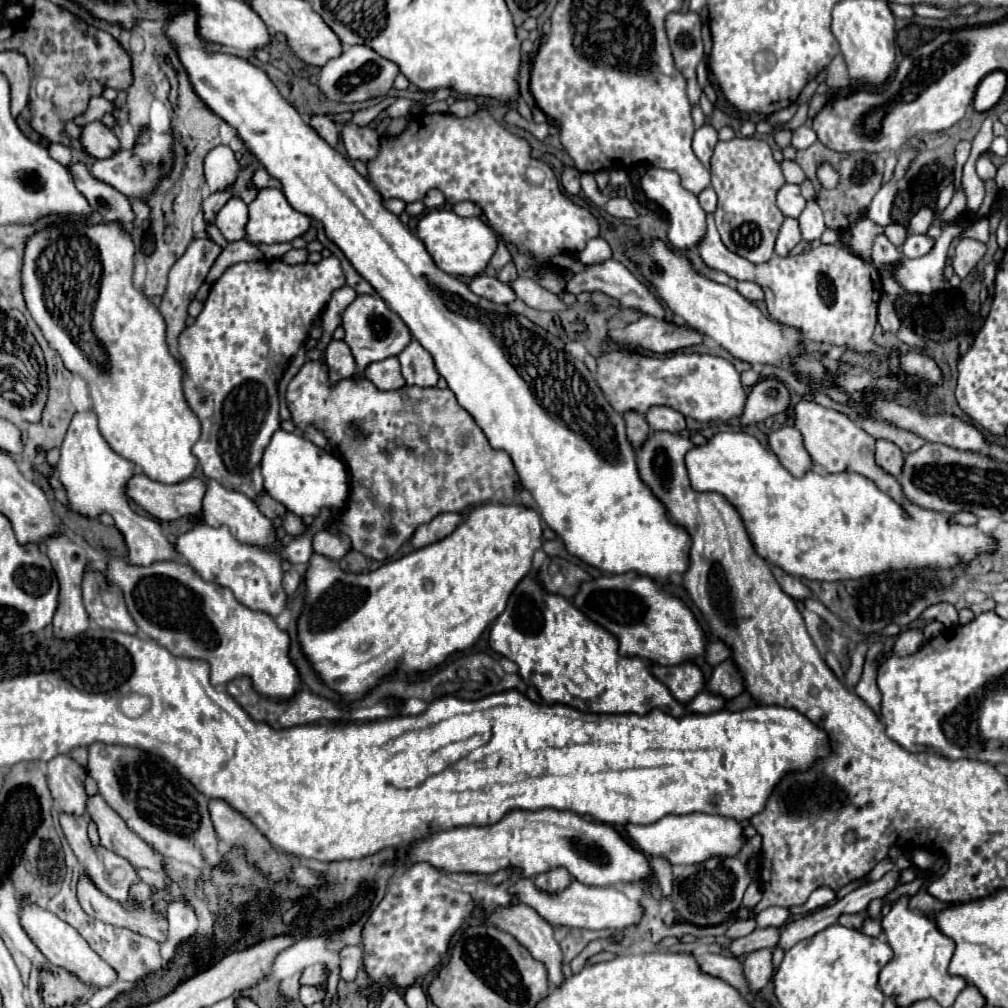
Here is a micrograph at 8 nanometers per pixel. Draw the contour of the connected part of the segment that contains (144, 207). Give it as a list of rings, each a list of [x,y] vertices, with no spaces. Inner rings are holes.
[[[132,199],[132,209],[136,213],[136,223],[140,225],[144,219],[148,219],[148,203],[144,199]]]

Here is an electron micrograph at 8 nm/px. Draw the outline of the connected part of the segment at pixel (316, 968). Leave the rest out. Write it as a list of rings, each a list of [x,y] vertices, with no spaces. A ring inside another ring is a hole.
[[[316,963],[316,965],[310,965],[304,969],[302,977],[300,977],[300,983],[302,985],[320,985],[328,979],[330,975],[330,969],[326,963]]]

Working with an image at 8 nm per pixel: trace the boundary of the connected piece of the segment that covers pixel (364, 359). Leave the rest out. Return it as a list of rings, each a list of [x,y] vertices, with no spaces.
[[[358,295],[342,313],[342,327],[346,331],[344,341],[348,343],[354,359],[356,359],[358,375],[362,375],[362,371],[374,361],[382,361],[386,357],[398,355],[412,339],[404,321],[396,313],[392,315],[392,311],[376,295]]]

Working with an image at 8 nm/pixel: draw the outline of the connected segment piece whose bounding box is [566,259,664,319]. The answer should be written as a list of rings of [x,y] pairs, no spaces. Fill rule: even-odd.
[[[614,259],[586,265],[580,273],[576,273],[576,275],[572,277],[572,281],[566,283],[566,291],[574,293],[574,295],[592,293],[592,291],[602,291],[602,293],[606,293],[606,295],[618,299],[620,305],[624,305],[626,309],[640,309],[642,313],[652,315],[652,317],[658,317],[658,319],[664,317],[664,309],[662,309],[660,303],[654,299],[654,295],[648,291],[648,287],[646,287],[644,283],[640,283],[622,263],[618,263],[618,261],[614,261]]]

